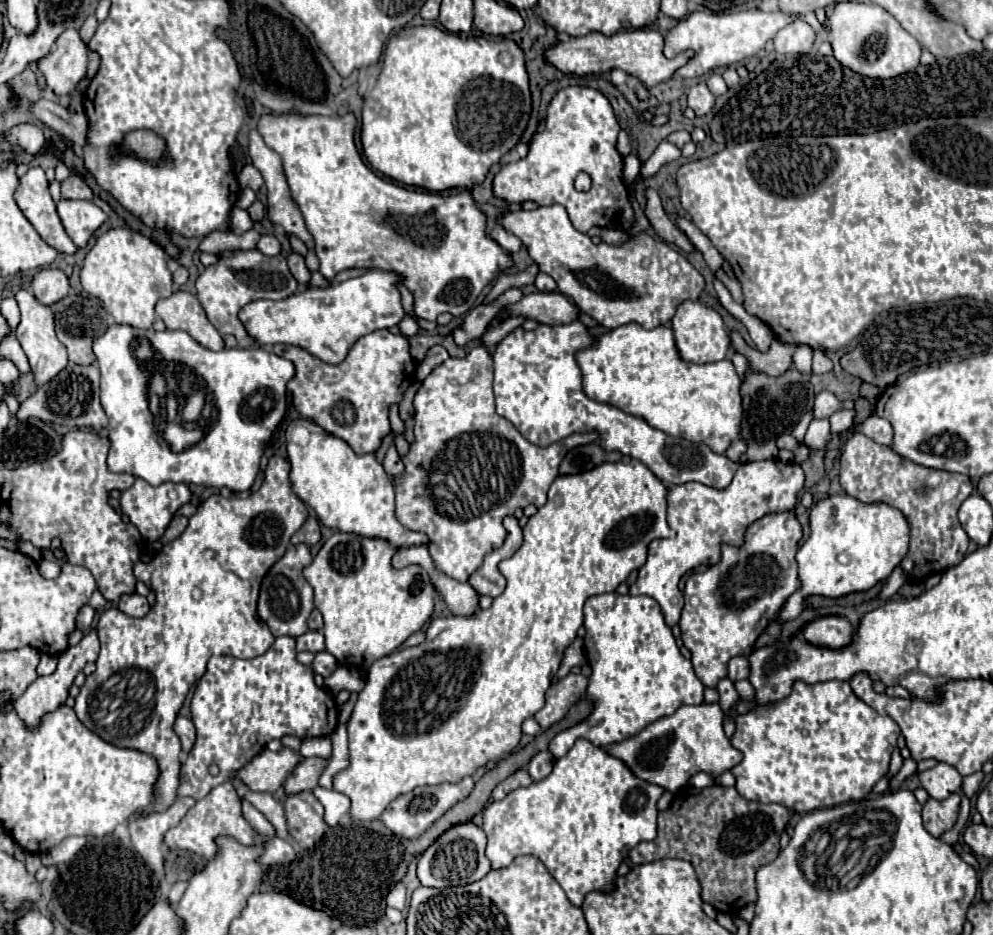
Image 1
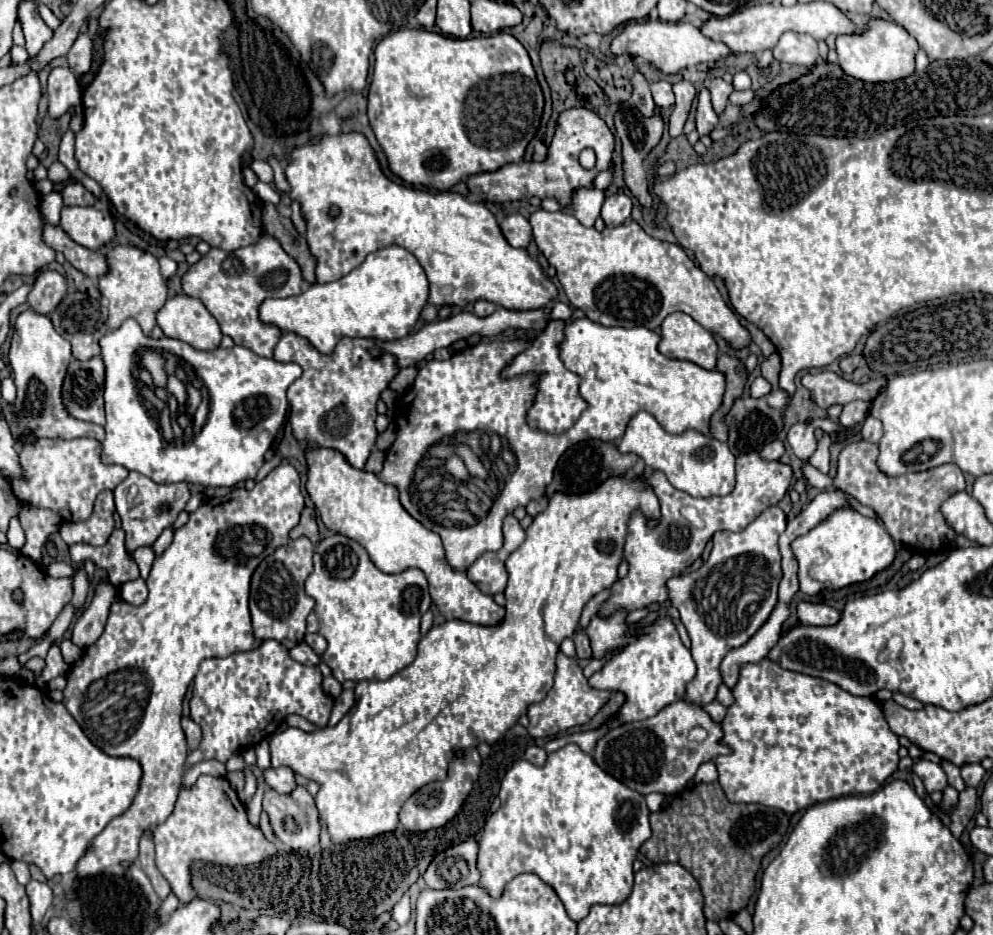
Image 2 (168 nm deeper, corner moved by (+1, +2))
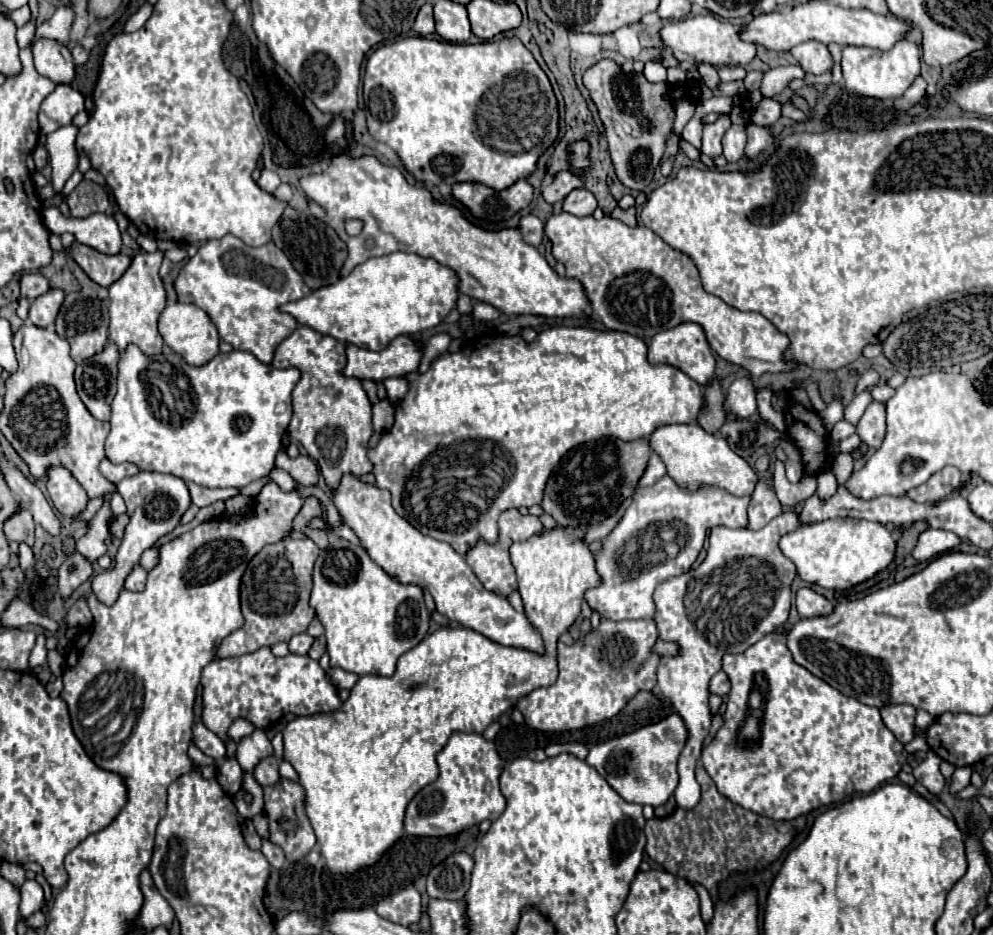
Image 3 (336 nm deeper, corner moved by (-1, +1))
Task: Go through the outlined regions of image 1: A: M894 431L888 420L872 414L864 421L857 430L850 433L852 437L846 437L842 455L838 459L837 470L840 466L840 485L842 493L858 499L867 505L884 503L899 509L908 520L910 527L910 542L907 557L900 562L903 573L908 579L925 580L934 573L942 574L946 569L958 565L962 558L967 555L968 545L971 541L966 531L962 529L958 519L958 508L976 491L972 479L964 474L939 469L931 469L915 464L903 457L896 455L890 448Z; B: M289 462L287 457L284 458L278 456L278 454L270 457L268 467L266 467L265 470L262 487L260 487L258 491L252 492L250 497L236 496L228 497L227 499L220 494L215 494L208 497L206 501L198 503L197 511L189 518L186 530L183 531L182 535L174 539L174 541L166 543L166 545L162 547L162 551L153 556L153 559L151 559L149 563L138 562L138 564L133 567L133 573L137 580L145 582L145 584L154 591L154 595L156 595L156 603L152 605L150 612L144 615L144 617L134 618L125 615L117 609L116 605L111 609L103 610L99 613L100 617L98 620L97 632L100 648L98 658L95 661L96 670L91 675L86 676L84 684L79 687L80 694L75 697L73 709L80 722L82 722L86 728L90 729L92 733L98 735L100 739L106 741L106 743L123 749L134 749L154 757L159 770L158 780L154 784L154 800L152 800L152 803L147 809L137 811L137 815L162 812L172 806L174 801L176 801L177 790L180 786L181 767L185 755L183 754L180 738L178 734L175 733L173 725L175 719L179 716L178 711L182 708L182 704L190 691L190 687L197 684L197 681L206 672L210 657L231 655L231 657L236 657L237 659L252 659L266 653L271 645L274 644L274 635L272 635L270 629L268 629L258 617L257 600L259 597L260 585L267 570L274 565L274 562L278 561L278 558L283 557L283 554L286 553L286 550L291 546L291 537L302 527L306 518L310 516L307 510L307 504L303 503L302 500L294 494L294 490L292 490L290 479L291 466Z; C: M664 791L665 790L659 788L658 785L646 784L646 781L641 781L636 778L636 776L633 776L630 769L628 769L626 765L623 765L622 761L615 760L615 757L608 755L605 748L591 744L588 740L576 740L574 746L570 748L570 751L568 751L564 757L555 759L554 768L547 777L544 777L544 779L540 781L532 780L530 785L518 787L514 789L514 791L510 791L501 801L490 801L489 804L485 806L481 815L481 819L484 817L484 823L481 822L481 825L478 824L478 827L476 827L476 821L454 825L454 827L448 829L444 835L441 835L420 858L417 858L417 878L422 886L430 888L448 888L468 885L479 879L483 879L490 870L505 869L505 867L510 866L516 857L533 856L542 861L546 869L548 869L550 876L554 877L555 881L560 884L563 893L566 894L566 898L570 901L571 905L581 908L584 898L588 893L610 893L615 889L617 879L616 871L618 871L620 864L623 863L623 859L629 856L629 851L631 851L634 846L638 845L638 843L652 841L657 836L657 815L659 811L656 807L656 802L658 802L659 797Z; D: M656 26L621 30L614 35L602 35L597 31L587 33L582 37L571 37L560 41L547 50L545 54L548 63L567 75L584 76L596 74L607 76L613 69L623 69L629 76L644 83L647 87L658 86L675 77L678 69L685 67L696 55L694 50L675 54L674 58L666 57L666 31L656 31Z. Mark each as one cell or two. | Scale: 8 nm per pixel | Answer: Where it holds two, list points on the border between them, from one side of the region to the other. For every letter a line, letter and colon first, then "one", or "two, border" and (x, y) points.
A: two, border (857, 429), (872, 440), (888, 446)
B: one
C: two, border (481, 824), (486, 838), (484, 853), (489, 860), (491, 869)
D: one

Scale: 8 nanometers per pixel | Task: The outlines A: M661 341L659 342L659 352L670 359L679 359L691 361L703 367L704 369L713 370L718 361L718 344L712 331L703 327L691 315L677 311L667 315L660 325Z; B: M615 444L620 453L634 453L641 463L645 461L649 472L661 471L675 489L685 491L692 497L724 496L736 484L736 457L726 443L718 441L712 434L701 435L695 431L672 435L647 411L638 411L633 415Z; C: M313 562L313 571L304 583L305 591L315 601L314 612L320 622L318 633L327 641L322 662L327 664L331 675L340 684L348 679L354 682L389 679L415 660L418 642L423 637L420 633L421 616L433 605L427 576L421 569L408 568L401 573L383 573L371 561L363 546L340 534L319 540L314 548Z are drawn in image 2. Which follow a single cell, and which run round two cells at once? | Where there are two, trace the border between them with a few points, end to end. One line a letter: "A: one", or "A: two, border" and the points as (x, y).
A: one
B: one
C: one

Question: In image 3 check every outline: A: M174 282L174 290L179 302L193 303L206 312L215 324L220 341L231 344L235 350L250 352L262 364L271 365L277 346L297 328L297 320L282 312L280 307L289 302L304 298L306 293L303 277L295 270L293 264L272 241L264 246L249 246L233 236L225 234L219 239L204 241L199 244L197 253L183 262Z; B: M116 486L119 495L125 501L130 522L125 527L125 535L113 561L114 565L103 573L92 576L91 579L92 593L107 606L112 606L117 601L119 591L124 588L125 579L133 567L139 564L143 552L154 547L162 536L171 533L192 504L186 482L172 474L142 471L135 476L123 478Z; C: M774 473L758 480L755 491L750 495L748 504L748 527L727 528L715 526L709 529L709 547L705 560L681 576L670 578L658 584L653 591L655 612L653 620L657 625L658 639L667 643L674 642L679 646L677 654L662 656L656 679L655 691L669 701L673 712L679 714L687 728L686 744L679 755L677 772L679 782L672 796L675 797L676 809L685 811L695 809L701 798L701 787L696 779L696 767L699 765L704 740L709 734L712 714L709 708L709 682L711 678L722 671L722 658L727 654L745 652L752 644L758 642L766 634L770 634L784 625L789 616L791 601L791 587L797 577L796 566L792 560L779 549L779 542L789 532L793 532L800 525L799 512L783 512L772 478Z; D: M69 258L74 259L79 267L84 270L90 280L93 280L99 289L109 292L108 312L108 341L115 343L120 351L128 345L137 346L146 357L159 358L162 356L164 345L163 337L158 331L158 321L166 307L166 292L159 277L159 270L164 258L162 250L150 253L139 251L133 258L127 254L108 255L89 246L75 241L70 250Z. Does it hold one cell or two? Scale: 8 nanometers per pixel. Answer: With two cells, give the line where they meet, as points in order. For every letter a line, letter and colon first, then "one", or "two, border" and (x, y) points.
A: one
B: one
C: two, border (782, 513), (779, 513), (758, 529), (747, 527)
D: two, border (132, 258), (124, 272), (106, 289)

